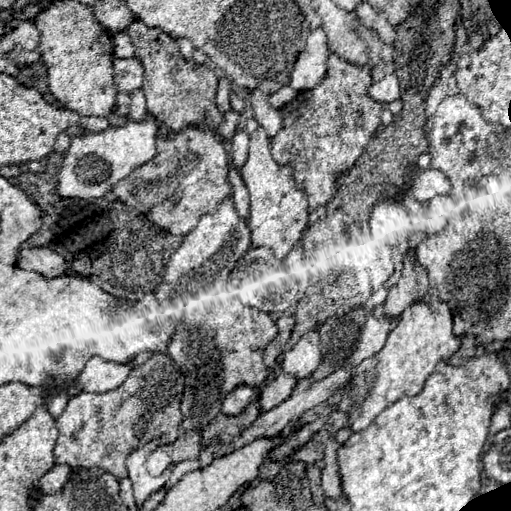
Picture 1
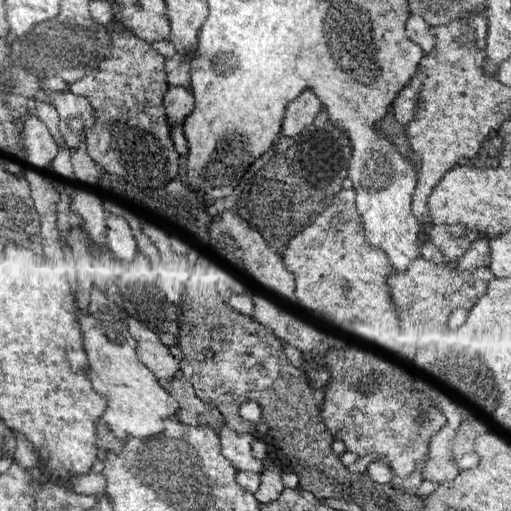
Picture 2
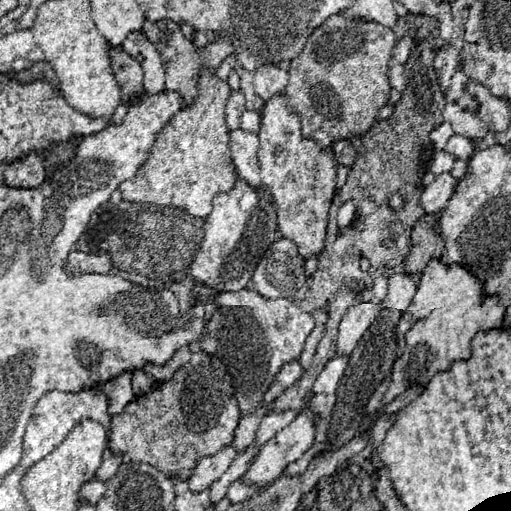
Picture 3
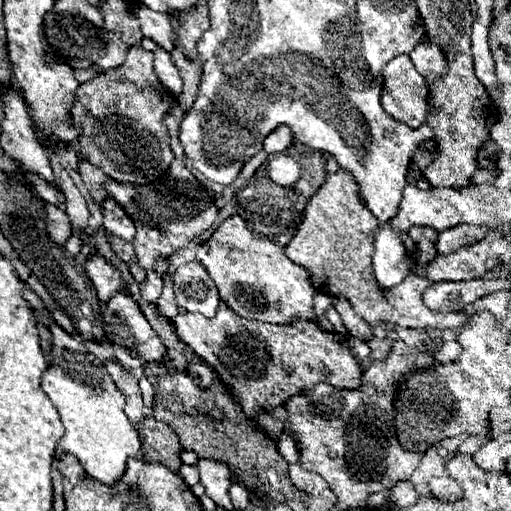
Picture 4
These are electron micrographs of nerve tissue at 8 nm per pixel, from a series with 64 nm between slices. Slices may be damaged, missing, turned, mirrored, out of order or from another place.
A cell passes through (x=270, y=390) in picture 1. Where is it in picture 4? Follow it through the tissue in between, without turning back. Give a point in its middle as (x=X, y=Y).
(x=108, y=280)

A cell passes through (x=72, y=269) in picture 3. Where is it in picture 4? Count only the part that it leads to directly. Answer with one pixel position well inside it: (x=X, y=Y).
(x=277, y=141)

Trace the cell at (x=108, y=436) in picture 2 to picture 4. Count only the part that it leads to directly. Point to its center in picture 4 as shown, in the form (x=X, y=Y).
(x=68, y=465)

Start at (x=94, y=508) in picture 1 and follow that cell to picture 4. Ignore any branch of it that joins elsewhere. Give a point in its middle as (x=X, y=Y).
(x=75, y=30)

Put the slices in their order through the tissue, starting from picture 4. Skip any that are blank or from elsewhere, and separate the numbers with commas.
4, 3, 2, 1

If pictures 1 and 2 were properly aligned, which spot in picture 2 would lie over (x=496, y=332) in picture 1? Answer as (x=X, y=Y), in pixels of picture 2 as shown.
(x=108, y=469)

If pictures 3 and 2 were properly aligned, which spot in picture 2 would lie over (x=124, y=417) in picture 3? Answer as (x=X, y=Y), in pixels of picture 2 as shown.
(x=158, y=66)

